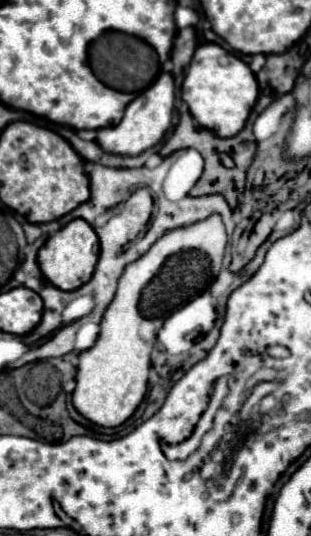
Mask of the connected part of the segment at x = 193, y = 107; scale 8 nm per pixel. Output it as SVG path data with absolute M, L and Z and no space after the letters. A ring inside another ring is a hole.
M215 43L197 47L181 85L181 99L187 103L192 117L199 121L201 127L217 133L217 137L237 135L259 95L260 88L253 71L241 59Z

